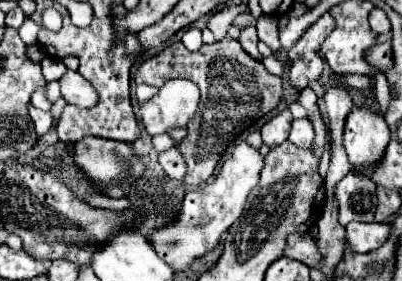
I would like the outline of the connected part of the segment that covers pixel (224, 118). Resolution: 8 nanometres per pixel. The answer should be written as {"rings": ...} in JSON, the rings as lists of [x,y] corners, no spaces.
{"rings":[[[224,37],[214,45],[202,45],[202,49],[196,53],[190,53],[180,41],[176,41],[158,55],[140,63],[134,73],[136,83],[157,88],[168,79],[190,79],[200,87],[202,95],[198,111],[186,127],[188,135],[178,143],[178,151],[188,165],[184,175],[184,183],[188,185],[200,185],[208,181],[222,153],[236,139],[236,133],[248,129],[268,111],[274,111],[282,101],[282,79],[270,75],[260,61],[248,57],[242,45],[230,37]]]}

